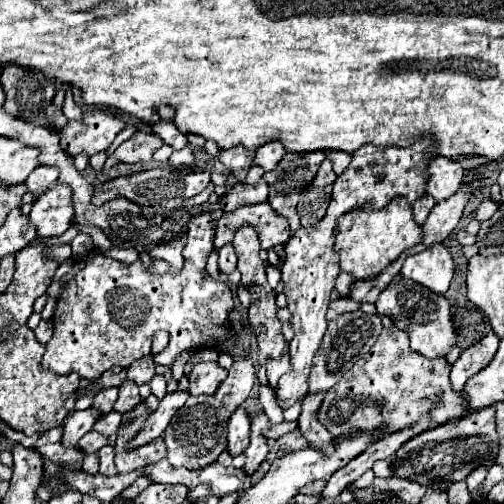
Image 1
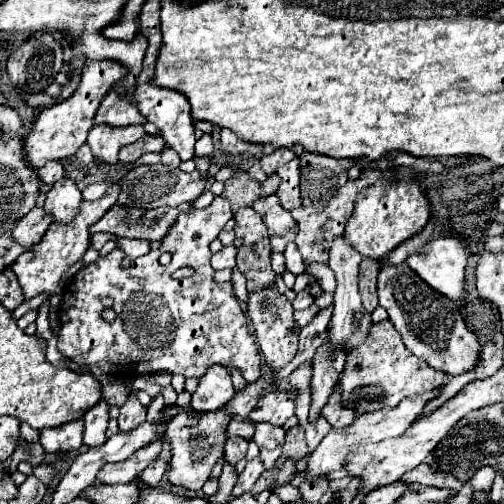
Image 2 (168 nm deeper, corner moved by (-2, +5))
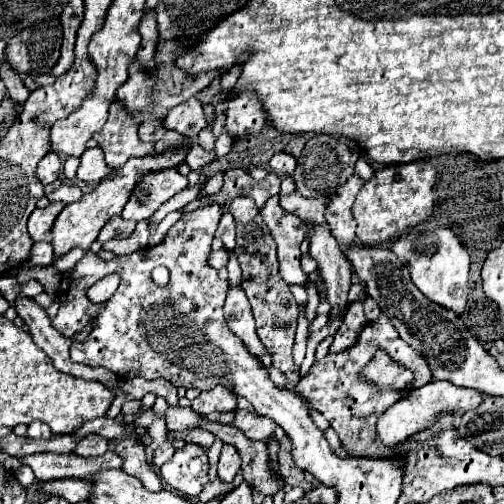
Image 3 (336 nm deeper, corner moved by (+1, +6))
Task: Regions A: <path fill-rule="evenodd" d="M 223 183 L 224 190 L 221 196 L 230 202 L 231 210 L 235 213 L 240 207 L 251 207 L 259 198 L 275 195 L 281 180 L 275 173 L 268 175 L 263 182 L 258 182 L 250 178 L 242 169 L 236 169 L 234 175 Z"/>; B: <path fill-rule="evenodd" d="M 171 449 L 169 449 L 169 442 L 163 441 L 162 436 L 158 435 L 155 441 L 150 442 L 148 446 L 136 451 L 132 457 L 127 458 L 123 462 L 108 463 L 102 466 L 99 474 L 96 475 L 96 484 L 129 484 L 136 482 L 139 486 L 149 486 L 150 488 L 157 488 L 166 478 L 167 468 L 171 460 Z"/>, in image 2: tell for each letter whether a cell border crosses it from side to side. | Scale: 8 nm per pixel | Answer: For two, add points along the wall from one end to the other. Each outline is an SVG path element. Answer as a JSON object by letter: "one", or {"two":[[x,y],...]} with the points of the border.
{"A":"one","B":{"two":[[163,441],[162,451],[159,456],[136,477],[136,481]]}}

